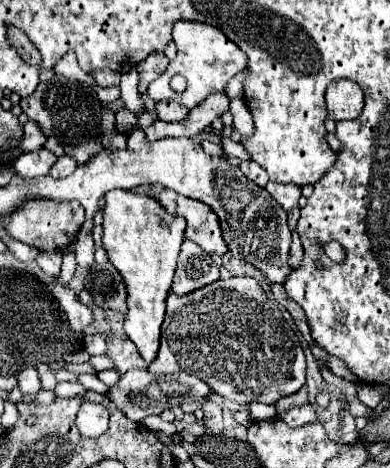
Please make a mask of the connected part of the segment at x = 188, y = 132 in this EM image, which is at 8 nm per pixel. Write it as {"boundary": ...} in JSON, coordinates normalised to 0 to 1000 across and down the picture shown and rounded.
{"boundary":[[[546,199],[521,220],[510,220],[495,237],[485,237],[485,250],[469,259],[423,263],[397,254],[387,271],[372,276],[372,288],[382,301],[418,297],[418,293],[500,293],[526,271],[541,271],[551,254],[567,254],[577,237],[587,237],[587,207],[582,199]]]}

